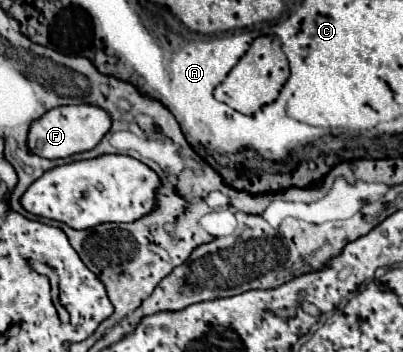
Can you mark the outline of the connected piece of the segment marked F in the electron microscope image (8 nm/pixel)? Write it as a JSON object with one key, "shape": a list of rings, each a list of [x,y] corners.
{"shape":[[[88,104],[80,106],[58,106],[48,110],[44,116],[34,120],[28,130],[28,150],[40,158],[56,160],[56,158],[68,158],[76,152],[92,150],[104,134],[110,130],[110,114],[102,108],[94,108]]]}

